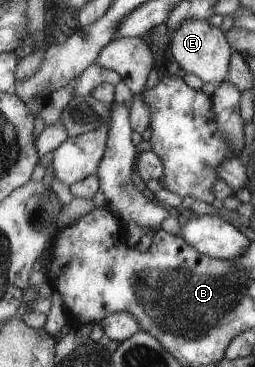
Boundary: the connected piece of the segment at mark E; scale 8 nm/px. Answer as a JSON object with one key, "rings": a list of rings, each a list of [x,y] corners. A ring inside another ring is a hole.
{"rings":[[[205,19],[184,20],[174,29],[168,41],[172,57],[186,73],[196,75],[203,83],[218,85],[222,80],[226,80],[232,47],[225,37],[223,27],[212,26]]]}

